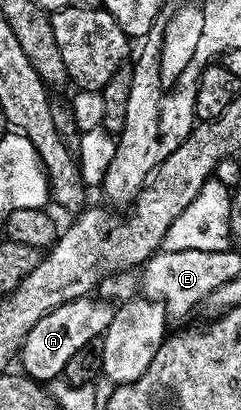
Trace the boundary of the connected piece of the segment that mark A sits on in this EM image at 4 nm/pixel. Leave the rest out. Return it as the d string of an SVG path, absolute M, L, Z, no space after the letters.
M87 295L75 301L63 302L31 327L19 353L19 361L25 367L22 368L24 375L38 382L56 380L62 375L61 371L88 346L89 340L96 341L105 335L107 326L111 326L115 308L105 300L93 299L92 295Z

